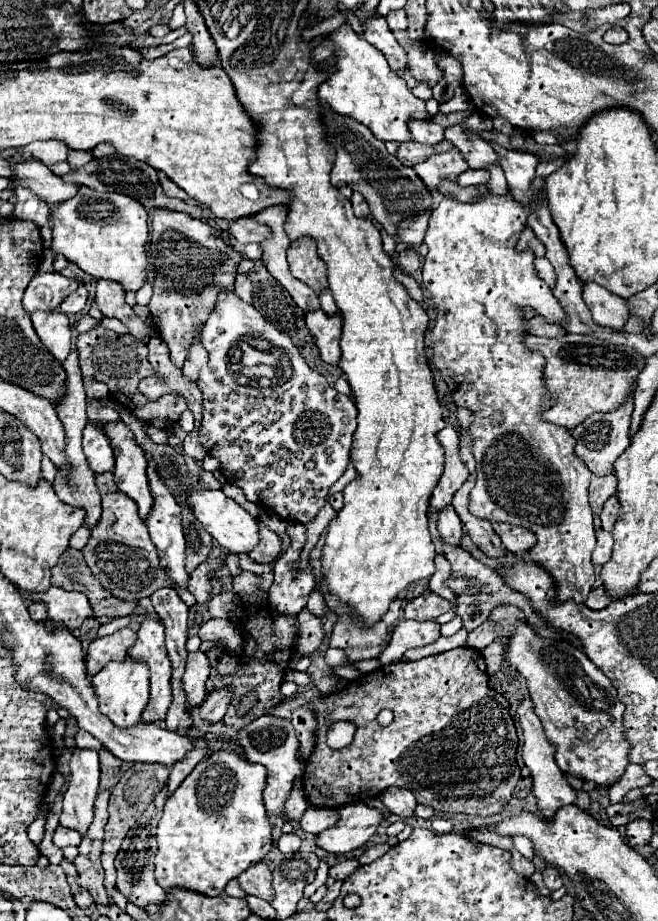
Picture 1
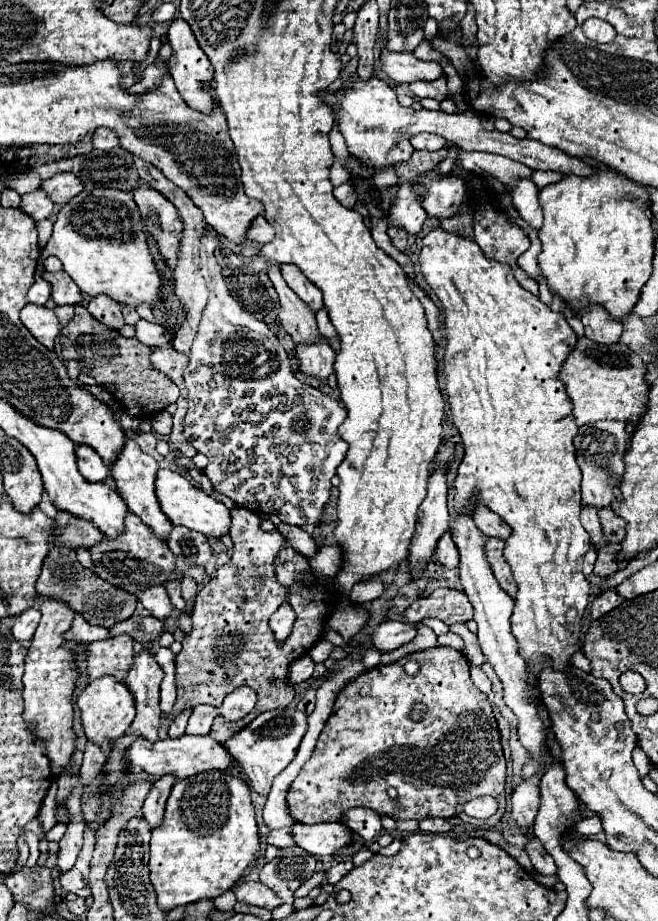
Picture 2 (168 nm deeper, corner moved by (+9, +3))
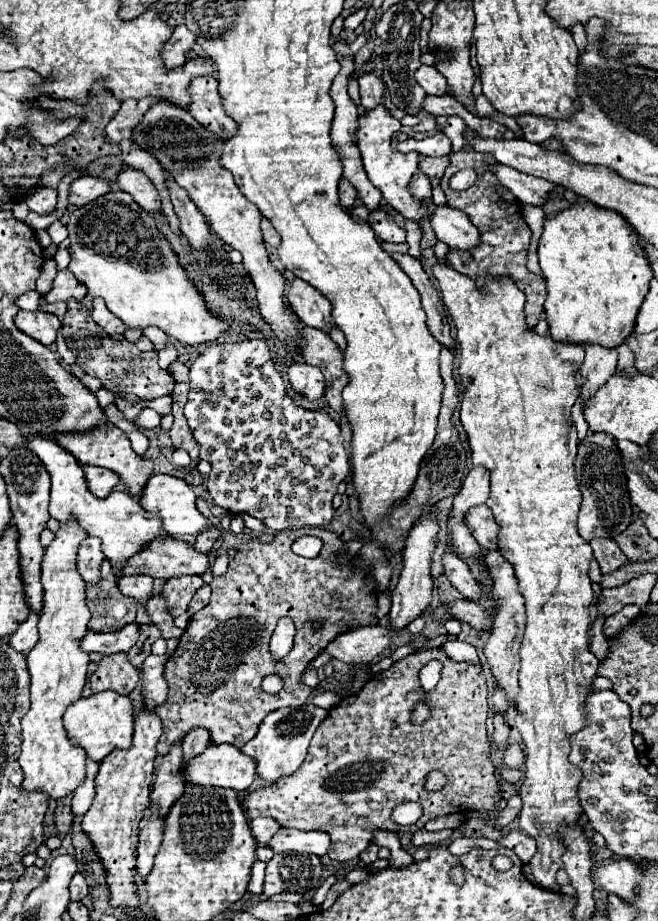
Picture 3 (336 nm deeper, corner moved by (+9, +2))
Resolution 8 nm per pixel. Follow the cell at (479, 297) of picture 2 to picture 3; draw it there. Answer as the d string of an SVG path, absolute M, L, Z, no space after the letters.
M437 262L433 266L433 276L439 282L439 290L441 290L441 300L445 304L445 308L451 314L451 320L455 324L457 330L457 342L459 342L459 350L461 350L461 364L459 364L459 378L463 384L463 400L461 400L461 424L467 432L469 438L469 446L471 446L471 462L475 466L485 466L491 472L491 496L487 500L487 506L491 508L491 512L495 514L497 524L501 526L499 532L499 552L505 556L505 560L509 560L515 568L515 576L519 580L519 592L525 598L525 612L527 612L527 626L525 626L525 634L523 634L523 642L519 648L519 656L521 656L521 668L519 668L519 694L517 694L517 716L515 716L515 726L523 736L523 744L525 744L525 752L527 752L527 772L525 772L525 780L519 788L519 794L523 798L523 808L519 812L519 828L529 834L531 838L535 838L537 842L537 854L527 862L527 868L531 870L531 876L535 878L535 882L543 888L555 888L557 880L555 880L555 872L559 868L563 868L561 864L561 856L563 856L563 844L559 840L559 832L557 826L561 822L577 822L581 810L581 804L577 800L577 784L581 780L581 770L573 764L569 764L567 756L569 756L569 736L577 730L581 730L587 720L585 720L585 712L583 712L583 702L585 702L585 694L591 690L591 682L597 676L597 666L599 660L595 658L595 654L589 650L589 640L587 640L587 632L591 626L591 616L589 616L589 606L593 604L593 590L591 590L591 580L587 576L589 570L589 562L593 558L591 546L589 542L585 542L577 530L577 514L581 508L581 490L579 484L575 480L575 470L573 470L573 460L577 454L577 430L575 424L571 420L571 406L575 404L579 390L575 384L575 370L581 366L583 362L583 348L581 344L575 342L557 342L551 338L551 334L539 336L533 328L527 326L525 322L525 294L517 288L517 284L509 278L509 276L485 276L483 286L477 288L475 280L467 274L457 272L455 268L451 268L445 262Z

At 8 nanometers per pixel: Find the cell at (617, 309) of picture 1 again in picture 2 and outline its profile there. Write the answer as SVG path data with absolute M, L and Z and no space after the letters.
M601 305L589 307L589 311L581 315L581 321L585 325L585 337L601 345L617 343L623 331L623 325L619 321L613 321Z

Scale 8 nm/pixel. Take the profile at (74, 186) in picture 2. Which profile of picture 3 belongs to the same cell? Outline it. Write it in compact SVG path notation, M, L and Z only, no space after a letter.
M79 176L69 186L69 204L73 206L89 204L109 190L111 190L111 184L107 184L105 180L97 180L91 176Z

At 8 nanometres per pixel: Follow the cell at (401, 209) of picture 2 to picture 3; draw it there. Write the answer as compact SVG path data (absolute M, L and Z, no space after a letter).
M415 172L411 182L409 182L409 190L413 194L413 198L421 200L421 202L427 202L431 198L431 184L429 184L429 178L421 172Z

